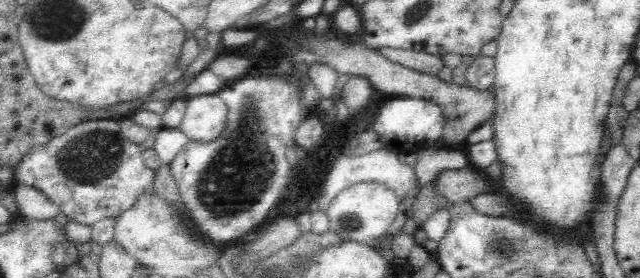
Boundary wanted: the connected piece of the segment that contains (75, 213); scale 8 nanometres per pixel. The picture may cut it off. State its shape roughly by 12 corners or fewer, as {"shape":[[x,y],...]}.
{"shape":[[117,118],[34,146],[17,184],[71,220],[119,216],[154,188]]}

